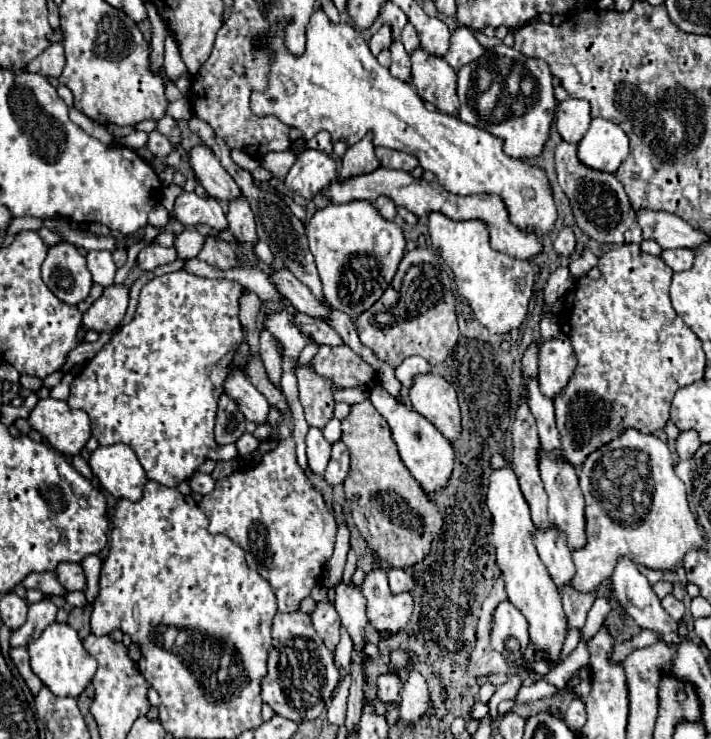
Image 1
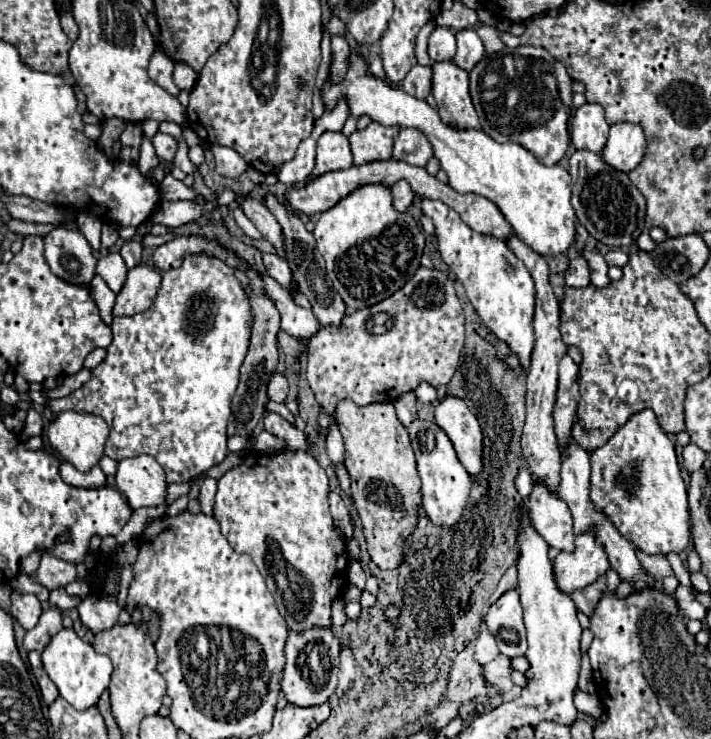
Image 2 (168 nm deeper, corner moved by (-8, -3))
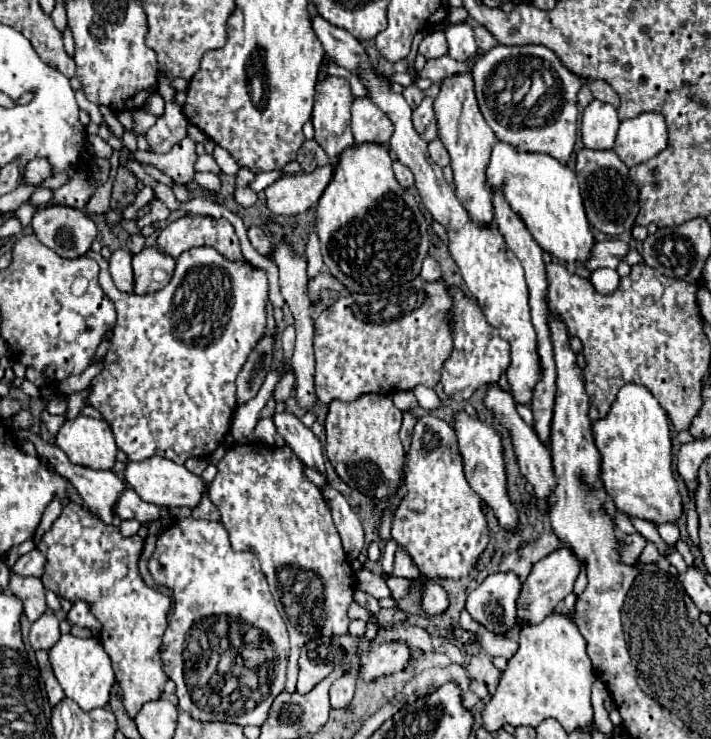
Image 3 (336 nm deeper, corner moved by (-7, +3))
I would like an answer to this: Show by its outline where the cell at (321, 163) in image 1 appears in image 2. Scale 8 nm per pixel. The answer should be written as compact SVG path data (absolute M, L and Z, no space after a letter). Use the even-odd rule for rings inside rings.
M325 131L317 139L317 165L313 169L313 177L323 175L327 171L337 171L353 165L353 155L349 147L349 137L341 131Z

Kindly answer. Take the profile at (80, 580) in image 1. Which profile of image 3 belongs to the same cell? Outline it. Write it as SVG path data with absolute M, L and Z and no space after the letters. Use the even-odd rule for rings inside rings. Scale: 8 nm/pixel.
M32 549L30 553L22 555L12 567L12 571L22 577L38 577L38 579L44 575L44 569L46 569L46 557L38 549Z

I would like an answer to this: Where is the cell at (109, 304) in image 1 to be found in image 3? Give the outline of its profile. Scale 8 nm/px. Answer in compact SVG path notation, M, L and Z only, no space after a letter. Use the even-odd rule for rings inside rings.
M146 247L132 257L134 293L152 295L168 285L174 273L174 259L158 249Z

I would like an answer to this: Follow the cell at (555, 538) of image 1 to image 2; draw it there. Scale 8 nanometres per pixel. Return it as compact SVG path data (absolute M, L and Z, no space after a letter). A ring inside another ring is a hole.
M535 481L527 507L533 527L549 547L555 551L573 551L573 517L567 503L563 503L555 491L551 491L543 481Z

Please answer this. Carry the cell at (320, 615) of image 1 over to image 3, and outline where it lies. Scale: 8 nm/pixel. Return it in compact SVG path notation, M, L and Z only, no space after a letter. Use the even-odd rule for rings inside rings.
M344 673L342 677L338 677L330 687L330 705L334 709L346 707L352 701L354 687L356 687L356 673Z

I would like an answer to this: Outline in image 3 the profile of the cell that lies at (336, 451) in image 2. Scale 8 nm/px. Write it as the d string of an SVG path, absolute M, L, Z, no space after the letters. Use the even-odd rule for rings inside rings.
M420 275L406 285L394 287L390 293L350 293L340 297L314 321L314 387L320 405L328 409L328 405L336 399L354 401L366 393L390 395L394 391L414 389L416 385L436 387L442 367L452 353L452 307L446 283L442 279L428 283Z

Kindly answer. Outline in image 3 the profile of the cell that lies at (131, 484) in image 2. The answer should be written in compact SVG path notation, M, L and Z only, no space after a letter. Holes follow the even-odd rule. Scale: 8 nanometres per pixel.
M148 457L144 461L128 461L124 469L124 479L126 483L138 493L142 501L154 503L154 505L166 505L166 507L192 507L198 505L202 491L206 489L202 479L194 473L190 473L184 465L178 465L166 457Z

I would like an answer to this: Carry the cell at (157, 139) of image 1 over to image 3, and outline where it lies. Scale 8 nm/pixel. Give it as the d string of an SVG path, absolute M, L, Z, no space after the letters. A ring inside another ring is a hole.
M160 81L158 85L164 103L166 103L166 111L162 117L158 117L156 125L152 129L148 129L146 139L150 143L150 149L154 153L166 153L170 151L178 141L182 141L186 137L186 127L188 127L188 119L182 113L182 107L174 103L174 89L170 87L170 83L164 85L164 81Z

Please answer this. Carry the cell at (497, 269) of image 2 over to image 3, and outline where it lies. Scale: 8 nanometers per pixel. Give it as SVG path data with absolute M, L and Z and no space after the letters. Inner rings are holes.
M316 15L312 19L314 31L318 35L318 39L322 41L322 47L326 51L328 57L332 57L332 61L352 73L356 73L364 85L368 87L368 97L390 117L390 121L394 123L394 135L390 139L390 151L398 157L398 161L402 165L406 165L416 179L416 189L420 193L420 199L426 207L426 211L432 215L434 221L442 223L448 231L448 251L452 255L452 259L456 261L462 279L466 281L470 293L476 297L480 309L486 315L486 321L498 329L500 337L506 339L512 347L510 357L512 363L506 371L508 375L508 383L512 385L514 391L514 399L518 403L530 403L532 397L532 389L538 381L538 353L536 353L536 331L532 327L530 321L530 305L528 305L528 285L524 279L524 269L522 263L518 261L518 257L514 257L514 253L510 253L510 249L506 249L506 243L502 241L500 231L494 225L482 225L476 223L470 213L462 207L462 203L458 201L454 189L444 181L442 169L430 159L428 155L428 145L422 141L422 137L414 131L412 127L412 109L410 105L406 105L404 97L394 93L390 89L390 83L382 81L376 71L372 69L366 51L362 47L362 43L352 37L346 29L334 27L330 25L326 19L322 19L320 15Z

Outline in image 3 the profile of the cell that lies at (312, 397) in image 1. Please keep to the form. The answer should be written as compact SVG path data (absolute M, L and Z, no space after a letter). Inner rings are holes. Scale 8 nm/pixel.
M390 395L358 397L358 401L334 401L326 415L326 457L336 469L338 477L358 489L374 503L396 495L404 481L406 469L406 451L400 441L400 423L402 411L394 407Z

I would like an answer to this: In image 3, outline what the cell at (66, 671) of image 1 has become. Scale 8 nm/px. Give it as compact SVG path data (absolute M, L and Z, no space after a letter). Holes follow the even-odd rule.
M70 633L62 635L58 639L58 643L48 651L48 655L50 655L52 671L54 671L56 679L60 681L68 699L76 701L84 711L108 705L110 689L114 685L114 671L112 671L108 653L104 651L104 647L100 645L100 641L96 637L82 639L82 637L74 637Z

